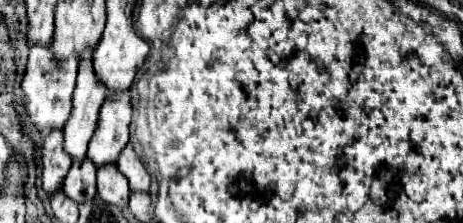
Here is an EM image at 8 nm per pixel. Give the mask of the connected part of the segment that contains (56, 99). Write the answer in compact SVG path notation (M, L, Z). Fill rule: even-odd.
M34 47L34 51L30 51L26 73L22 79L22 91L26 97L26 111L30 123L38 133L64 129L72 111L72 91L76 83L76 71L78 71L78 59L66 59L62 67L54 67L50 51L42 51L42 47Z

